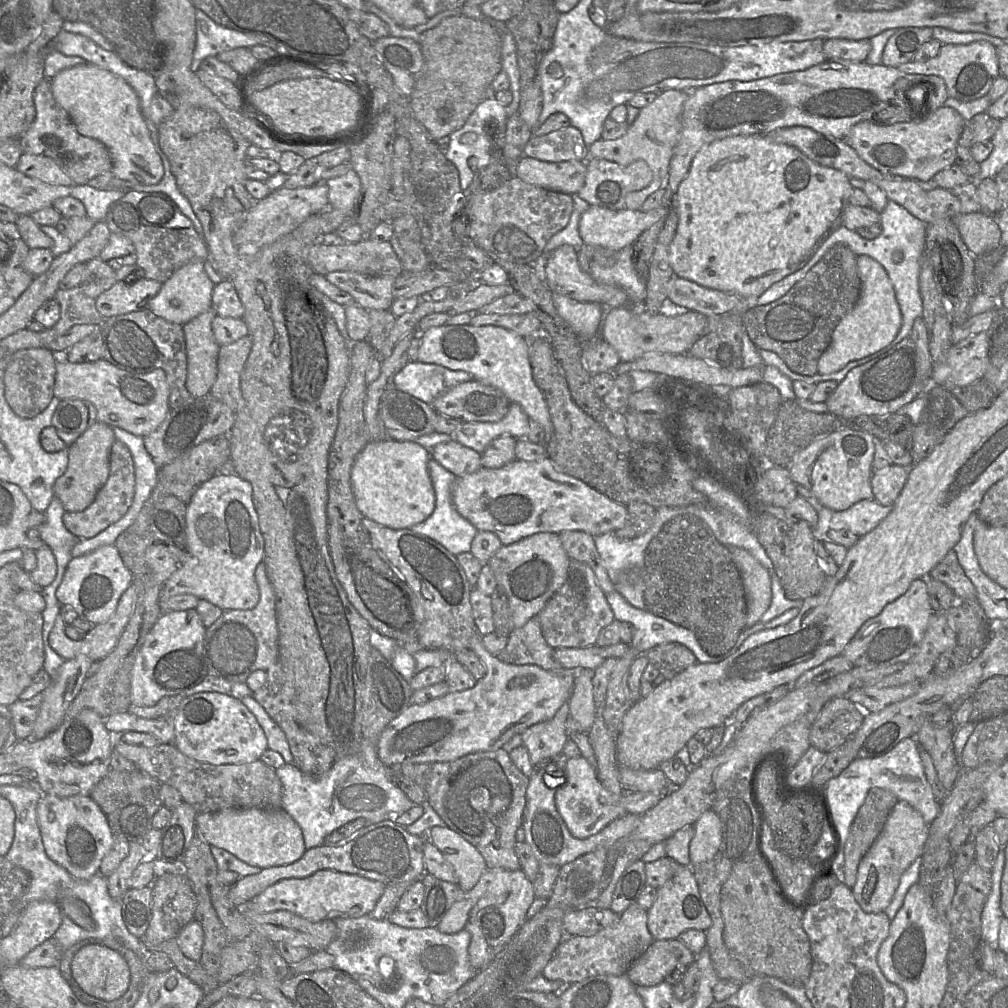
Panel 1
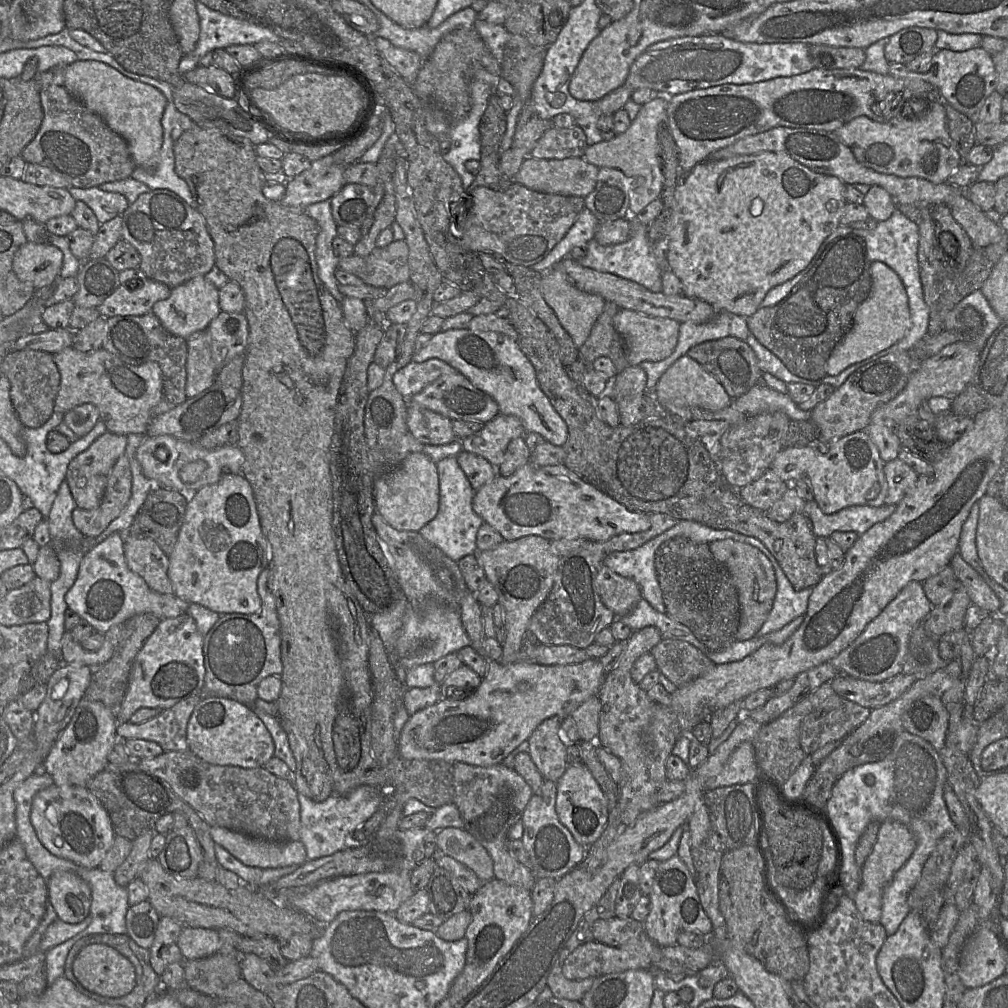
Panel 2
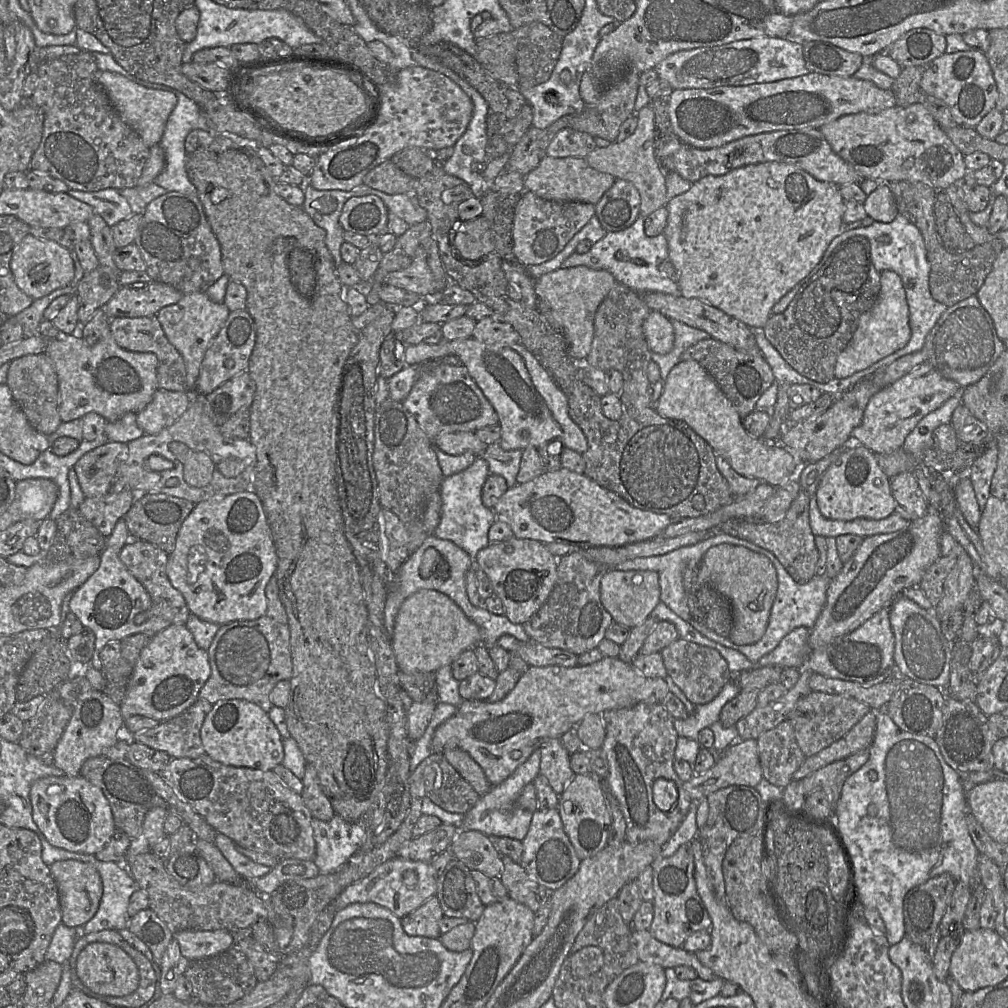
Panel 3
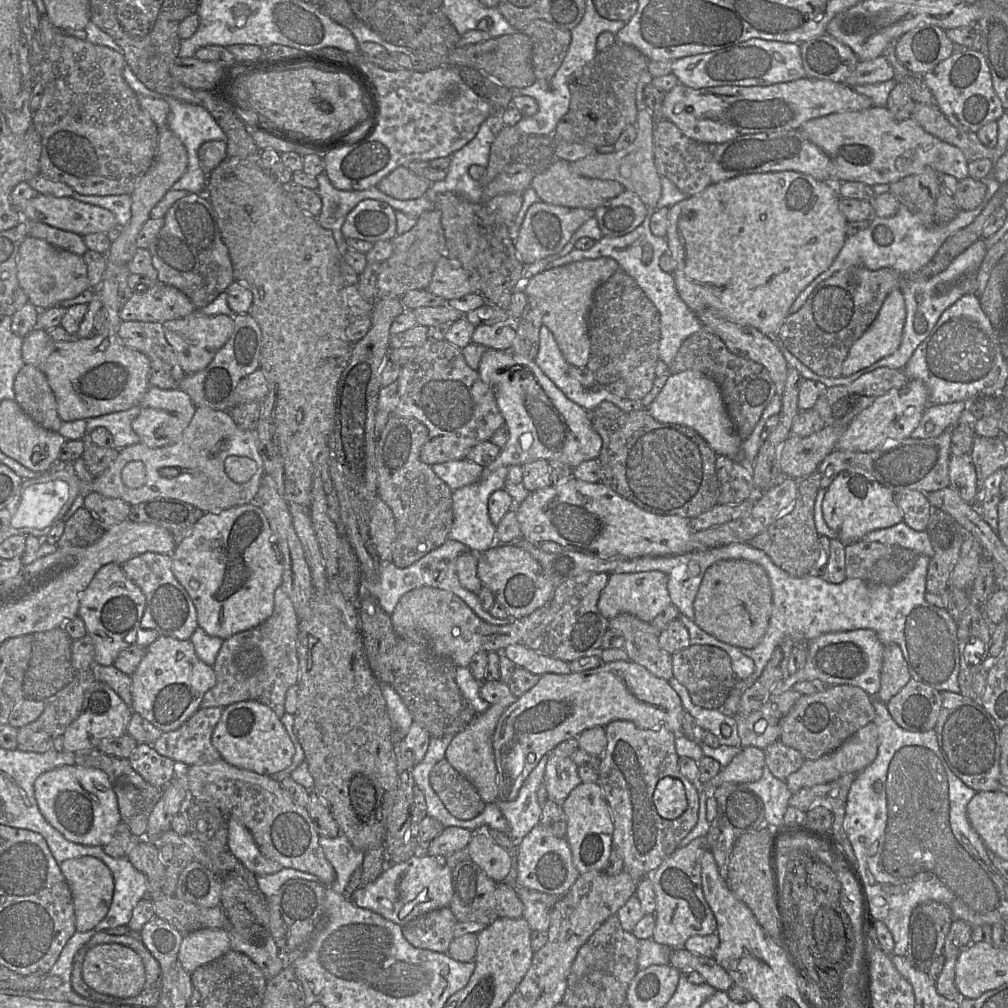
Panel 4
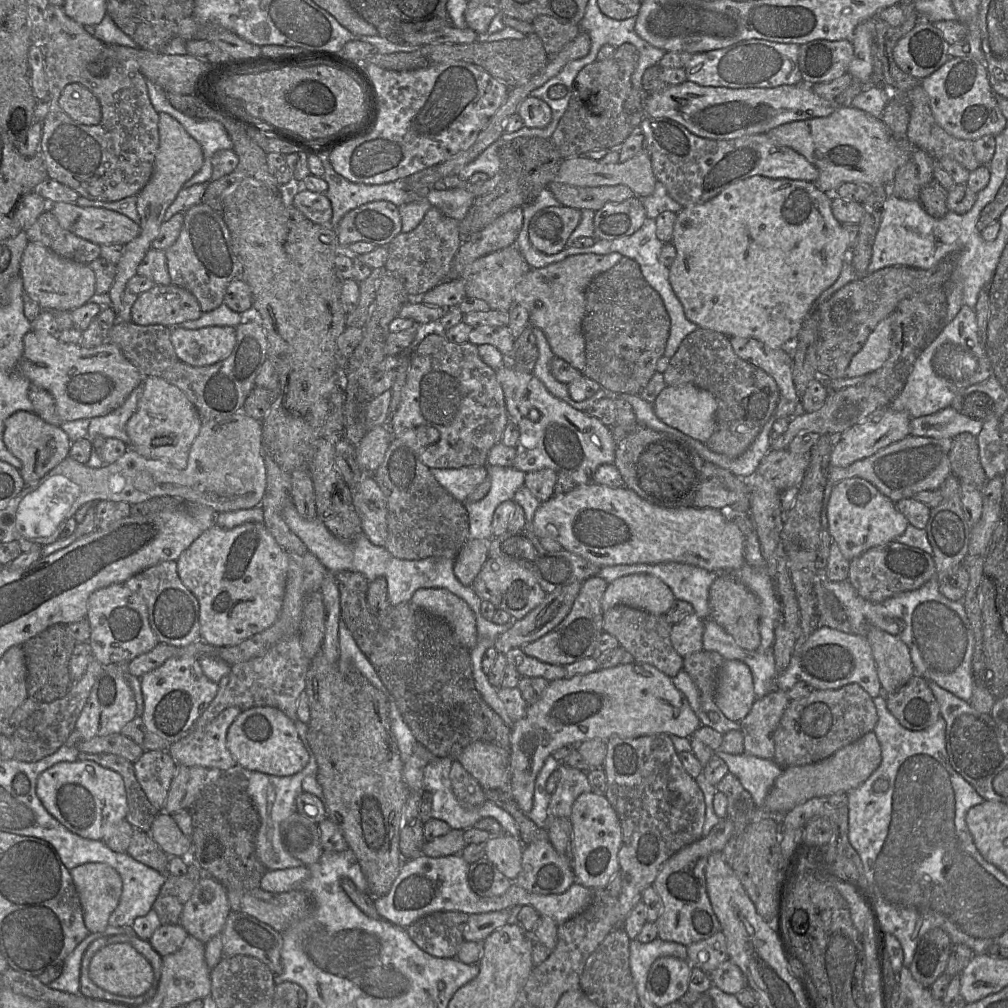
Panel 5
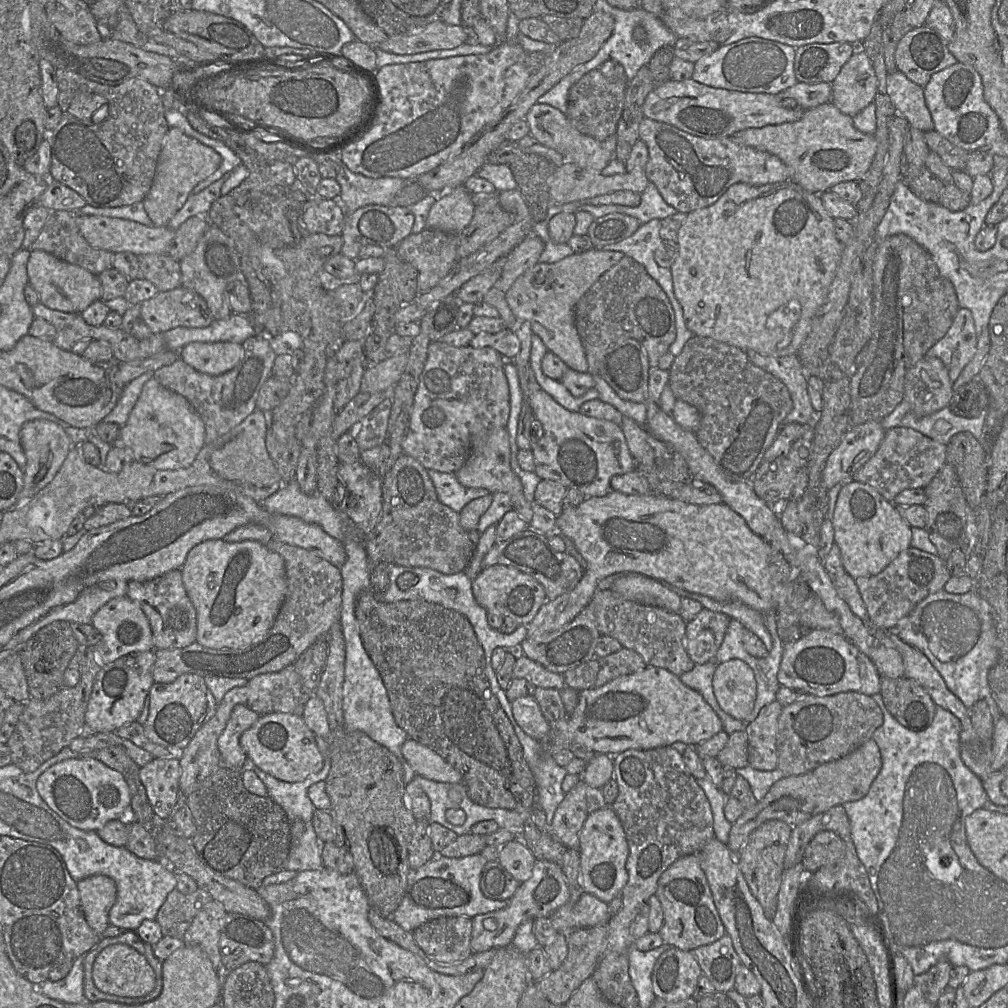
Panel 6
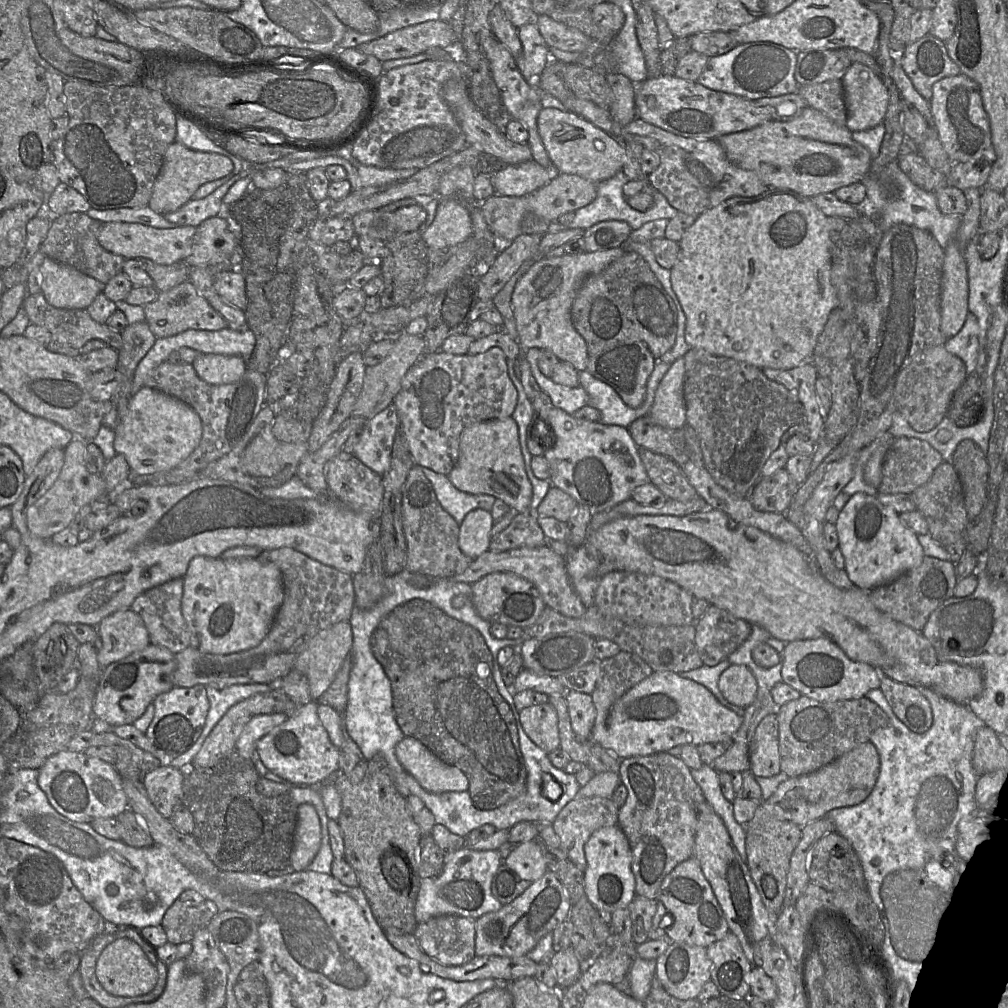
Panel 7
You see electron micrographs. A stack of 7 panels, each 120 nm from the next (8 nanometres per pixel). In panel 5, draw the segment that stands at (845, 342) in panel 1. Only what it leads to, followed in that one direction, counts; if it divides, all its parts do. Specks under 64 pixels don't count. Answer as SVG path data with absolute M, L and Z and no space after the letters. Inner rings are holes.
M889 315L875 326L861 349L853 355L845 377L865 375L880 368L890 355L892 337L892 316Z

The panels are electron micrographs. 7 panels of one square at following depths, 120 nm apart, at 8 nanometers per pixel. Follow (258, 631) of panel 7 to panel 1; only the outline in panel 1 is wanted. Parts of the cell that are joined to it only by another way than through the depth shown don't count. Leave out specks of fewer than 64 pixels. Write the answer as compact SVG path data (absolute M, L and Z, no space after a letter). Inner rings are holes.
M232 471L219 472L203 483L187 504L186 537L189 557L162 585L160 598L192 594L223 611L253 609L259 601L255 570L264 558L264 539L250 482Z

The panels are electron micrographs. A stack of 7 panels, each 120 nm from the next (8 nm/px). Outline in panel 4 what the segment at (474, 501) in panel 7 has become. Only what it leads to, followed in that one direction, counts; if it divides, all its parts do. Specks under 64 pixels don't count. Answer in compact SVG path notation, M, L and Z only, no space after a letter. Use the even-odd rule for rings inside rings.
M465 458L462 460L436 463L431 465L431 468L454 491L476 483L480 479L484 467Z

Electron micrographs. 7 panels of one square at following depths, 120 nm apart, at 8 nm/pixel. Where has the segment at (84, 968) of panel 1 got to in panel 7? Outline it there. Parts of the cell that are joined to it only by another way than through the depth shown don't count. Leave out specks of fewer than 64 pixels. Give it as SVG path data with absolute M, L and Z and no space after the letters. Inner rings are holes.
M127 938L117 939L104 948L97 959L96 977L111 995L135 997L150 993L158 981L158 972L141 947Z

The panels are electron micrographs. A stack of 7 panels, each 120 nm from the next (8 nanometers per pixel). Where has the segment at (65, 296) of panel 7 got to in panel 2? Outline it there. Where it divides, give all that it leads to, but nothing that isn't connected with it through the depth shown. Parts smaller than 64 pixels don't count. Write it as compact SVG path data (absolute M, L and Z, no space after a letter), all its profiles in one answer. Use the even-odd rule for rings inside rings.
M26 242L14 255L13 271L19 280L31 284L36 290L56 285L60 278L63 257L62 251L50 243Z

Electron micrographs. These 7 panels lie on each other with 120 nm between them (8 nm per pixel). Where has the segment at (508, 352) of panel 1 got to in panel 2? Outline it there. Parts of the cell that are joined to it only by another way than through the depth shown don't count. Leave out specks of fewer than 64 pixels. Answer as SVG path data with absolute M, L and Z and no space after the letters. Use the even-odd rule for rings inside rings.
M451 329L433 335L432 339L419 352L414 353L412 361L422 363L429 359L440 359L462 373L478 389L491 396L499 406L500 414L519 418L526 432L541 434L546 441L556 446L563 446L568 439L568 427L558 414L549 398L540 388L533 364L521 350L517 341L493 331L474 331Z

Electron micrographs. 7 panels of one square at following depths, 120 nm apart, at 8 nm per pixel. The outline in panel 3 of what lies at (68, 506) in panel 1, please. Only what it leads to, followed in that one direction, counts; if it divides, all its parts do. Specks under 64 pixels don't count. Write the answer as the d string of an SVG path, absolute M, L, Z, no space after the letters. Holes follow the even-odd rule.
M107 442L84 454L74 465L85 498L100 498L111 489L119 464L127 456L127 444Z

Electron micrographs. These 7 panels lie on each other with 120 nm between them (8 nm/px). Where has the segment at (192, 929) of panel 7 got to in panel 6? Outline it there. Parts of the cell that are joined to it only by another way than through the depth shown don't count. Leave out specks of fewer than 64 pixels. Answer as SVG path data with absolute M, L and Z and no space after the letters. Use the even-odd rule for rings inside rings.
M176 888L172 890L156 917L163 936L183 940L196 915L212 900L211 895L200 888L191 894L183 894Z

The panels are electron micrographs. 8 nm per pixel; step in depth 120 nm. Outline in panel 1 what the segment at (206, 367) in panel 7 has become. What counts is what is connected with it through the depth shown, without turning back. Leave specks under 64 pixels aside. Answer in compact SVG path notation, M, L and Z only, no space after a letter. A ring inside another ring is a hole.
M193 261L179 268L162 283L158 294L149 300L148 308L169 322L184 325L211 308L214 286L204 269L204 261Z

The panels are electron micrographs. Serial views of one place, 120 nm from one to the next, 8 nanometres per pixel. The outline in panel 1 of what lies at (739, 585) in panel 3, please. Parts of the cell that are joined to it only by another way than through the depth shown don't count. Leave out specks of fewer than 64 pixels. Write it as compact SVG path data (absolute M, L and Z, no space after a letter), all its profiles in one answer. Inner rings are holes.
M736 546L727 548L742 578L747 605L746 628L749 628L760 621L770 606L771 577L768 570L747 550Z

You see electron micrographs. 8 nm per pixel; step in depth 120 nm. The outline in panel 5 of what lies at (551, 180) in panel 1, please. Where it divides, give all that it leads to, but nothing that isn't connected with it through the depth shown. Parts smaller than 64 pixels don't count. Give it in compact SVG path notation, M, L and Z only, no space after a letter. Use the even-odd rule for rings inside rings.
M554 180L548 189L563 206L581 211L598 211L607 204L621 203L634 196L625 185L577 187Z

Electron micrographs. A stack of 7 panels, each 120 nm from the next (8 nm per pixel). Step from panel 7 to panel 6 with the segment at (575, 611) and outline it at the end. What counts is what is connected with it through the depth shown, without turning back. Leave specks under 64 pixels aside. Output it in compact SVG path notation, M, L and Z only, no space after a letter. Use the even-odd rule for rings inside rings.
M528 528L511 538L495 543L482 560L482 569L493 565L505 565L516 568L533 576L544 588L547 600L571 591L581 580L584 569L567 552L559 552L550 546L547 536Z

